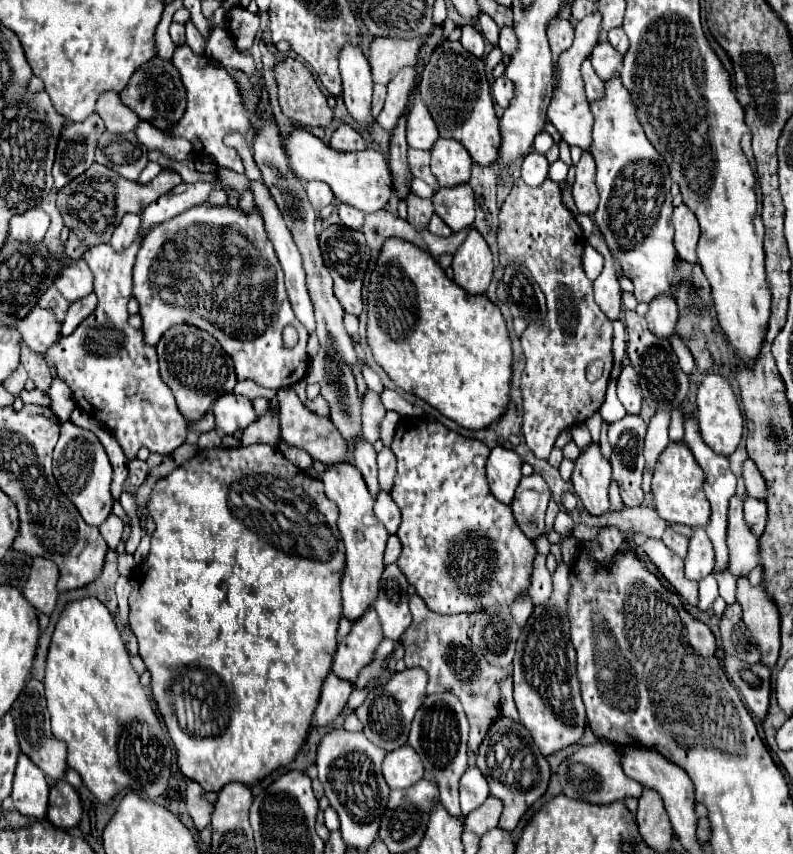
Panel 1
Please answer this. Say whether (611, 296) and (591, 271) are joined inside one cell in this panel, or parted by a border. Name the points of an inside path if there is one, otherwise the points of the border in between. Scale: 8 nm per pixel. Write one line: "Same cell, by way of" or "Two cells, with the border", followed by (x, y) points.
Two cells, with the border (587, 244), (597, 249), (604, 257), (603, 272), (594, 282)

